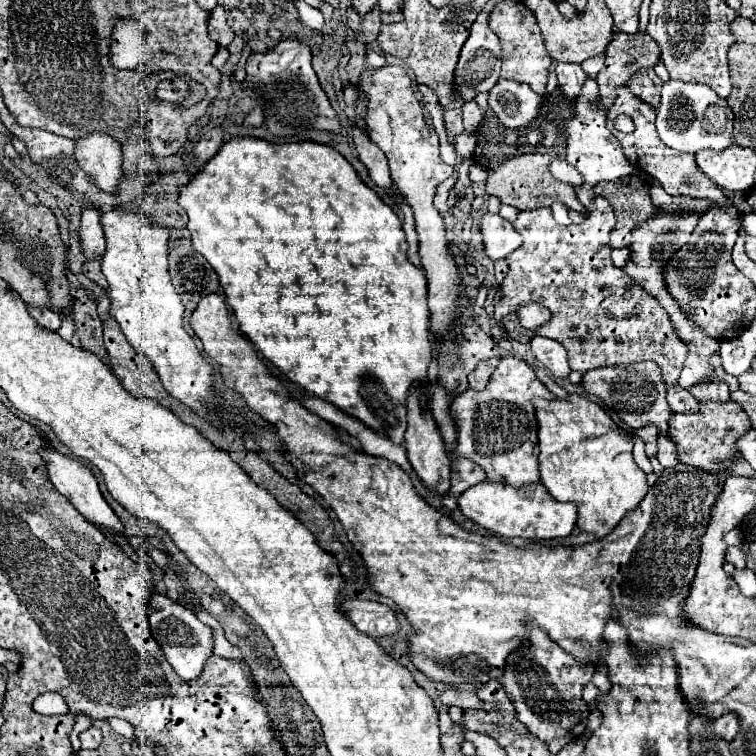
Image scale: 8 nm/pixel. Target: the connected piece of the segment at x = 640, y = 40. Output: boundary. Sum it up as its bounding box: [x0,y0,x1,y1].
[596,31,660,109]

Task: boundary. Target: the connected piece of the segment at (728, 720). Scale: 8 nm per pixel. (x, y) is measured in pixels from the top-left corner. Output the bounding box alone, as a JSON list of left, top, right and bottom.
[714,713,738,741]

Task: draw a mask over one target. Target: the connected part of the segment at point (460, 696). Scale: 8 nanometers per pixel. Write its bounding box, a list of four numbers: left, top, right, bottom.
[440,689,482,709]

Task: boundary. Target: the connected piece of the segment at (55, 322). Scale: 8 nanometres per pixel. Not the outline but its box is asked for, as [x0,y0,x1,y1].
[28,309,62,331]

